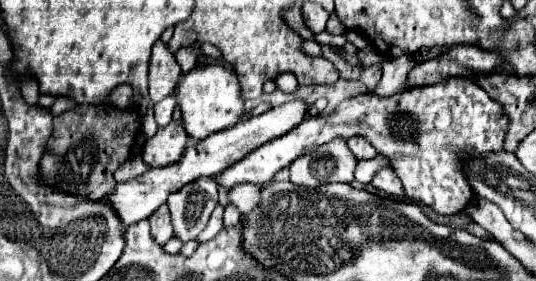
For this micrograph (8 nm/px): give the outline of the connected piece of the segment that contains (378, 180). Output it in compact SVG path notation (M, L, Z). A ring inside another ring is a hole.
M385 168L383 172L379 172L373 182L371 182L377 190L383 190L387 194L393 194L393 196L405 196L403 192L403 184L401 180L397 178L397 174L393 172L393 168Z

